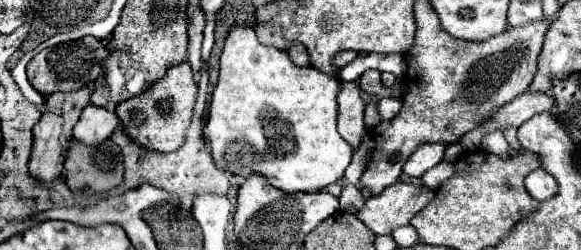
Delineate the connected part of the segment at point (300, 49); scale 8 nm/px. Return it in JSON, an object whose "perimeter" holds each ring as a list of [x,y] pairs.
{"perimeter":[[[292,44],[288,48],[288,56],[296,66],[308,66],[308,52],[302,44]]]}

